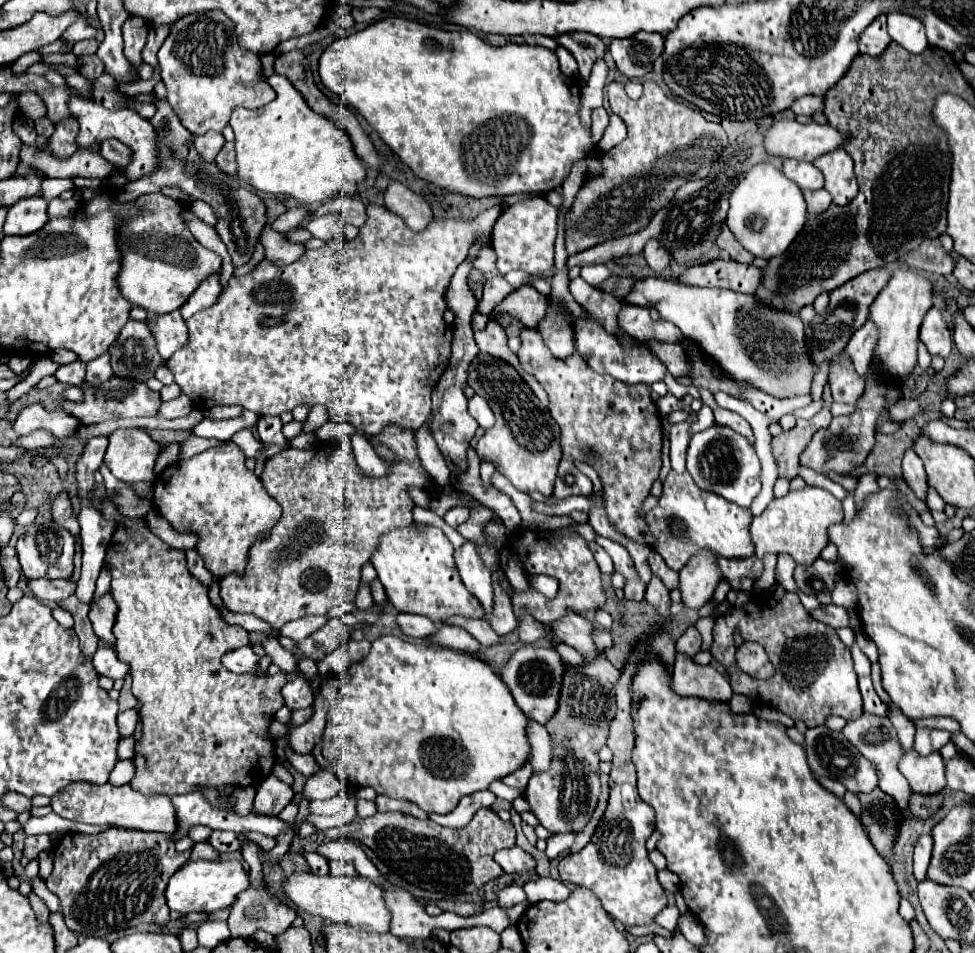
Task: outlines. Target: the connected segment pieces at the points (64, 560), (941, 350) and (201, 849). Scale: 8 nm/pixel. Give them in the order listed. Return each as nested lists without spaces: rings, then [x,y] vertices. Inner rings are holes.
[[[54,524],[54,526],[34,526],[26,530],[16,544],[18,558],[22,564],[22,572],[26,580],[38,580],[38,578],[70,578],[74,570],[74,536]]]
[[[932,306],[920,326],[920,340],[926,344],[930,354],[938,354],[942,358],[948,358],[952,348],[952,334],[944,318],[944,310]]]
[[[198,842],[192,848],[192,860],[218,860],[220,852],[212,848],[212,844],[208,842]]]

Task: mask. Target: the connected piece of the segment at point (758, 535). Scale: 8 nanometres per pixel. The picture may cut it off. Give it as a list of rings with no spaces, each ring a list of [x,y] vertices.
[[[814,486],[790,490],[784,498],[774,498],[768,508],[752,520],[750,534],[756,546],[756,556],[762,560],[766,554],[790,554],[798,564],[812,564],[828,544],[828,526],[842,518],[842,502],[830,492]]]

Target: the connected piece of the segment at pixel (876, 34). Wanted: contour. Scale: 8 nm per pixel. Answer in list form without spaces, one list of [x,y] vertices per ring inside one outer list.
[[[880,14],[878,18],[872,20],[872,24],[860,34],[860,54],[870,54],[870,56],[880,56],[884,48],[892,42],[888,30],[886,30],[886,16]]]

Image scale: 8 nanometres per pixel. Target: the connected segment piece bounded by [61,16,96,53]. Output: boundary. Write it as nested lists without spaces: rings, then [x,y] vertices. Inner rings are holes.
[[[82,16],[78,22],[74,22],[74,24],[64,32],[62,38],[68,40],[68,46],[65,46],[61,52],[66,53],[68,50],[71,50],[72,46],[70,45],[72,42],[80,42],[80,40],[84,40],[84,38],[94,38],[94,36],[96,36],[96,28],[86,26],[86,24],[84,24],[84,16]]]

